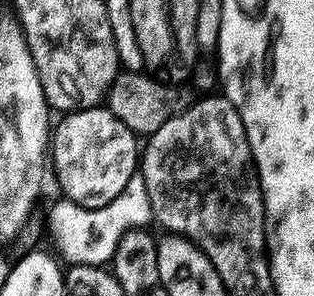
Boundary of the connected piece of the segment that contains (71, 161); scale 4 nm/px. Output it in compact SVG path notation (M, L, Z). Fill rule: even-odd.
M106 107L77 109L58 118L59 126L54 126L49 137L49 157L55 160L55 177L63 188L62 196L68 201L83 205L87 209L105 207L121 191L127 188L132 177L137 173L137 162L141 157L140 146L135 146L136 134L125 123L118 121Z

